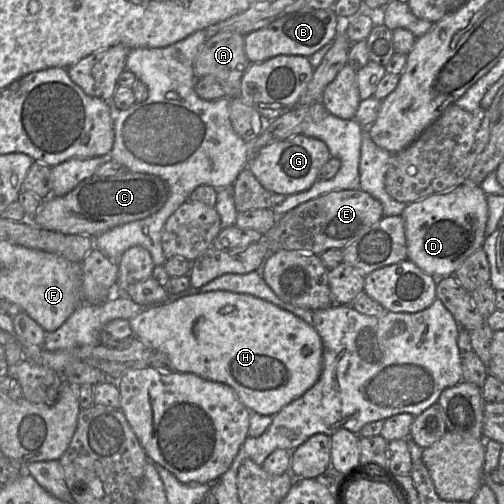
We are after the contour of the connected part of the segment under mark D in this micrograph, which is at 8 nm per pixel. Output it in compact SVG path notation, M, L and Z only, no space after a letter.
M466 183L420 200L408 203L402 211L405 223L408 259L414 262L425 273L437 279L453 275L463 261L478 248L482 248L486 238L485 230L488 220L487 194L480 185Z

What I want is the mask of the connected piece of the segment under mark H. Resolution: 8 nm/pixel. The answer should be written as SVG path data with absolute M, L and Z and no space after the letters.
M224 290L190 294L165 301L165 303L146 307L143 311L130 318L129 324L136 338L146 342L154 351L162 351L168 355L171 370L180 373L195 374L203 379L222 383L230 387L250 412L255 412L260 415L274 416L288 403L303 395L317 382L323 368L323 344L315 328L293 313L250 294L234 293Z

